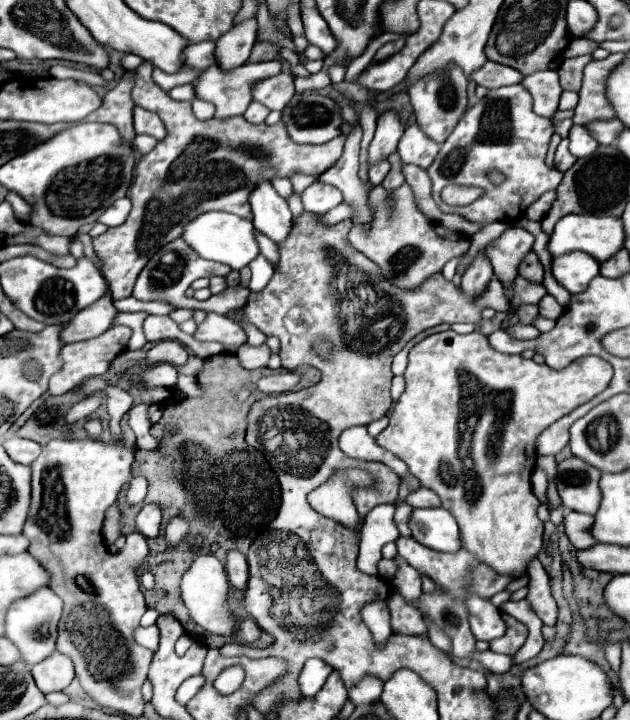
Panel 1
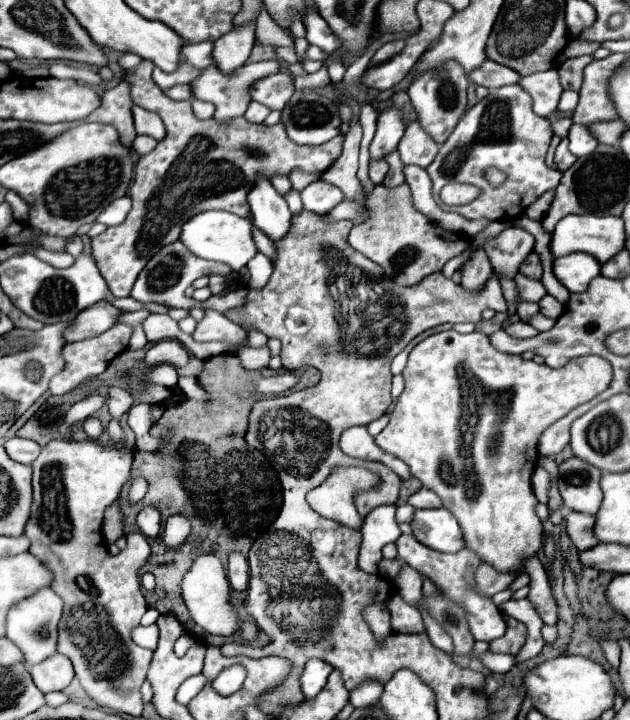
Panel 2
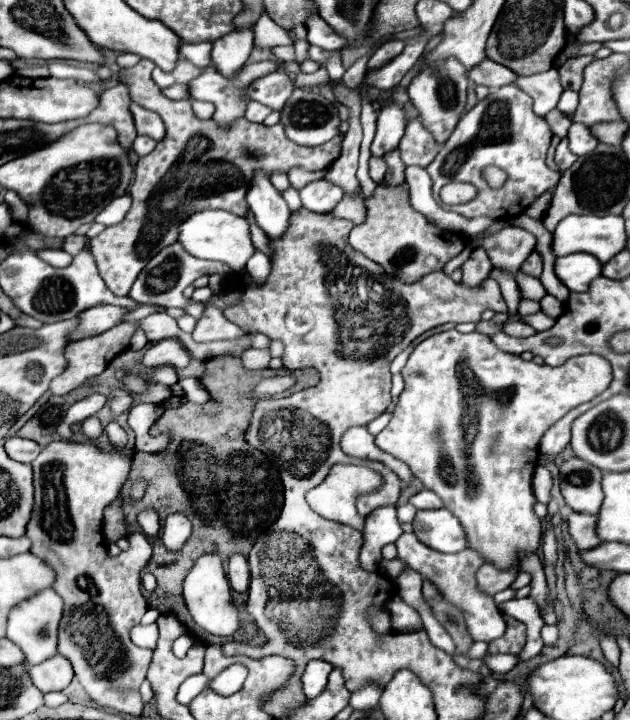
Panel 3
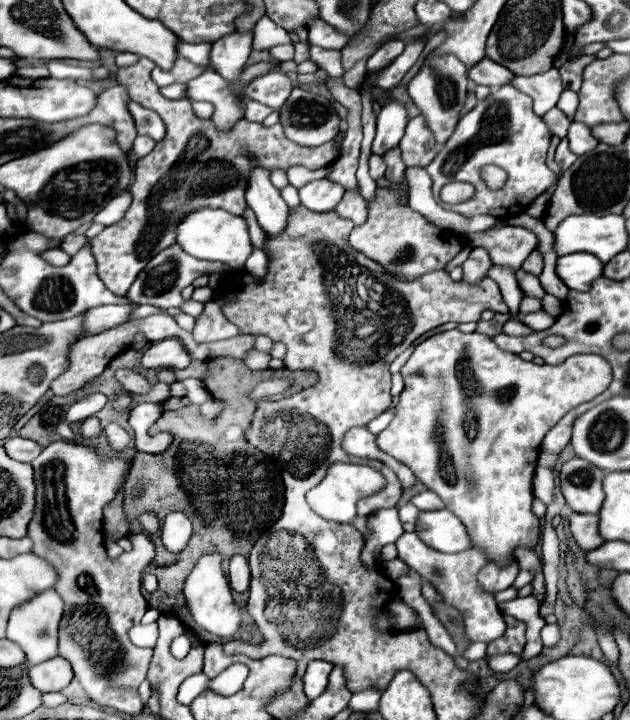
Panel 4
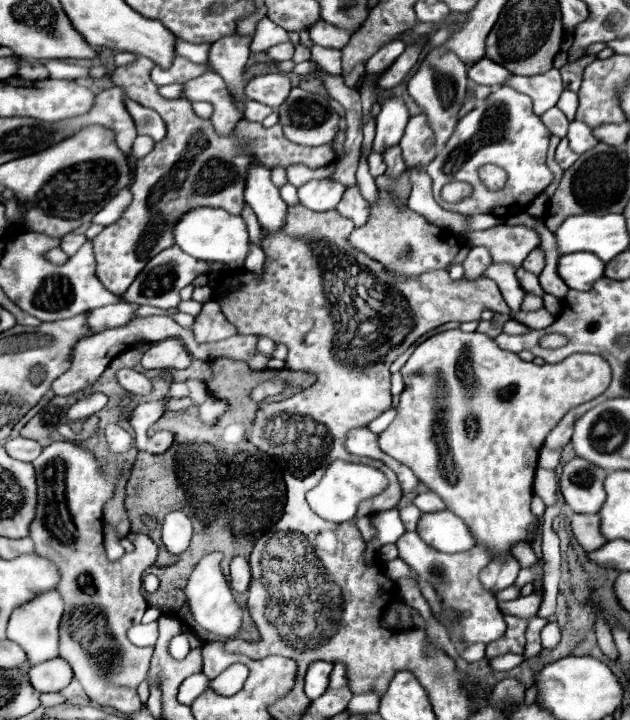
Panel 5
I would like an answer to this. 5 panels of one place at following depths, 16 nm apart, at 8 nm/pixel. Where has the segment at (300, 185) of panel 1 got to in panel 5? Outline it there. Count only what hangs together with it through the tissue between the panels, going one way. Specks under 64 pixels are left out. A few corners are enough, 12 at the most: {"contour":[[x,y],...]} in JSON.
{"contour":[[336,162],[308,168],[292,164],[286,168],[288,182],[298,188],[312,178],[332,176]]}

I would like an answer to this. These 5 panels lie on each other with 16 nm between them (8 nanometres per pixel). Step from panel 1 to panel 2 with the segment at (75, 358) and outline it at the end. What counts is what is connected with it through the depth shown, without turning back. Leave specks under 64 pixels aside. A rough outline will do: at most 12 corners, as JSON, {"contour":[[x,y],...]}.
{"contour":[[116,324],[64,348],[64,372],[50,380],[66,394],[100,376],[128,348],[134,328]]}

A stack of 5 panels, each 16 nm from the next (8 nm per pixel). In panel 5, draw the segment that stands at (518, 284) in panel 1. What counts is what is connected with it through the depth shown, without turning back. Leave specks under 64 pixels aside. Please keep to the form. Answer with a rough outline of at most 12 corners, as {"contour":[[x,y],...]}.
{"contour":[[524,268],[516,270],[516,276],[526,292],[540,292],[538,276]]}

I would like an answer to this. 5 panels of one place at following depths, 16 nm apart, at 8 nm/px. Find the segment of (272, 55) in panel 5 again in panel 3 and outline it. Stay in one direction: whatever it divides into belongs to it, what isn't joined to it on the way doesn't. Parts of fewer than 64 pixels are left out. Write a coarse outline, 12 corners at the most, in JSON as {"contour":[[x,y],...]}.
{"contour":[[276,46],[272,54],[280,62],[295,62],[294,46]]}

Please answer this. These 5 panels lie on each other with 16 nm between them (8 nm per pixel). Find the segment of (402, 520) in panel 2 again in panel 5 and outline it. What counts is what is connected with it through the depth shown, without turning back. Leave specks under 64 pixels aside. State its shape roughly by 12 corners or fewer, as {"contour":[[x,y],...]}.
{"contour":[[414,504],[400,508],[406,530],[416,530],[420,512]]}

